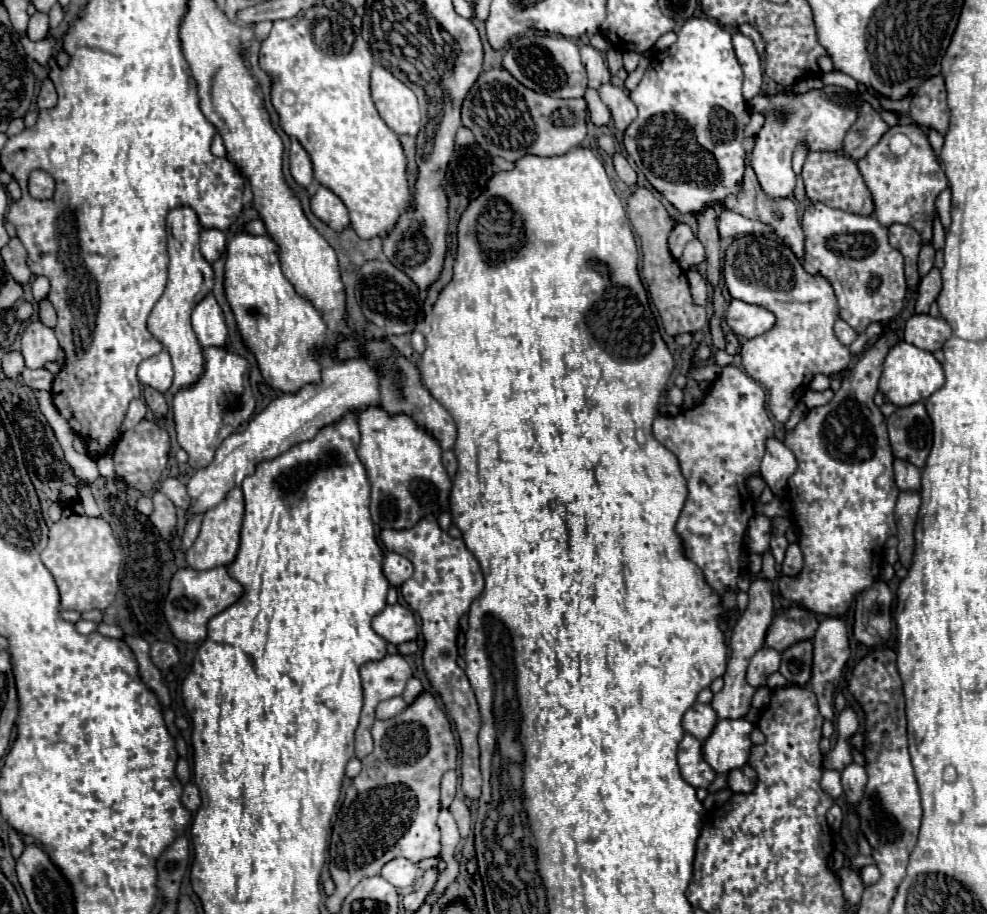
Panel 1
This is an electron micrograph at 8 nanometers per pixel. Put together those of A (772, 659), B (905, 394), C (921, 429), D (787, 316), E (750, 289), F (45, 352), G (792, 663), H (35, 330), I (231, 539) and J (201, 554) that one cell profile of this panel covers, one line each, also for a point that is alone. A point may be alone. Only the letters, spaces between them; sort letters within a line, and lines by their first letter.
A
B
C
D E
F H
G
I J

